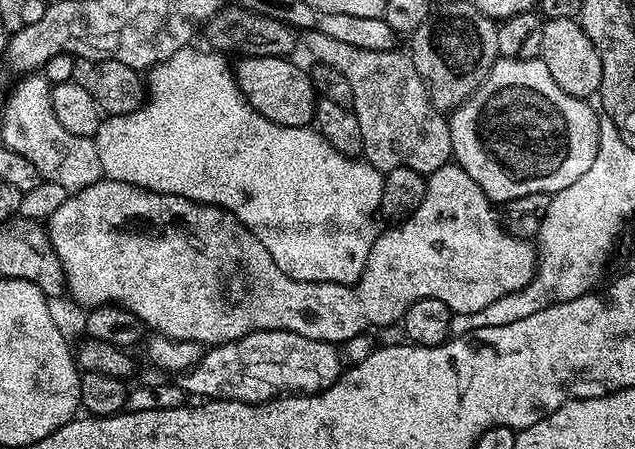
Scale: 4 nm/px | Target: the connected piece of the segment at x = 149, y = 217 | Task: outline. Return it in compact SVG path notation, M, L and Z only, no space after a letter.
M451 162L442 169L433 171L431 175L427 176L427 181L426 197L422 197L422 205L418 205L416 212L409 215L407 219L389 226L392 227L389 231L381 230L377 234L374 245L368 254L364 271L360 275L360 280L354 285L327 283L326 281L298 281L294 277L282 273L282 269L278 269L278 265L274 265L274 257L270 257L268 250L252 236L251 230L243 227L235 215L231 215L221 207L215 207L209 203L196 203L192 199L177 195L163 195L157 191L148 191L145 187L135 187L129 183L103 177L94 185L69 194L68 199L58 209L58 213L54 213L46 221L46 230L54 245L54 253L58 253L58 261L64 266L67 294L85 309L100 307L103 303L115 303L118 307L130 309L130 313L134 313L134 317L141 319L149 332L165 335L178 341L198 341L205 345L233 343L255 331L289 331L290 333L298 333L302 337L310 337L314 341L343 345L352 337L364 332L371 332L375 329L374 327L388 327L391 323L399 324L404 318L406 309L410 309L410 305L414 305L414 301L434 297L434 301L444 302L452 310L453 315L469 315L470 313L478 313L478 309L486 309L486 305L494 305L494 301L498 301L498 297L506 297L510 293L520 291L534 277L538 258L537 248L533 244L531 247L527 243L527 241L529 242L527 238L521 237L511 230L508 232L496 220L496 215L492 212L494 210L492 200L486 197L486 193L482 193L482 189L474 181L474 177L470 177L470 173L466 173L456 166L455 162Z

